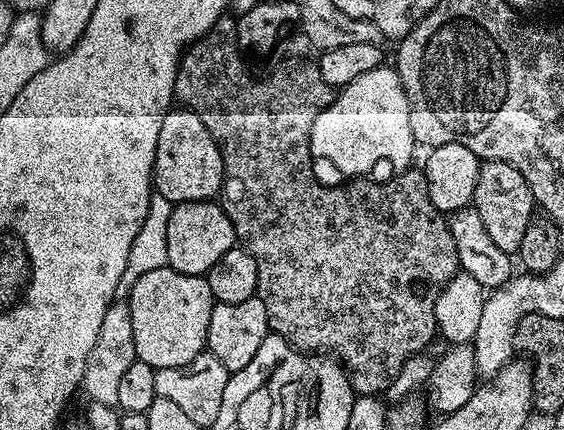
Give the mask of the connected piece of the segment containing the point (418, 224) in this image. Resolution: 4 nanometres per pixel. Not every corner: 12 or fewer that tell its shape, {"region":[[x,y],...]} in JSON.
{"region":[[234,16],[183,50],[268,330],[383,395],[459,271],[419,167],[315,178],[335,100]]}

